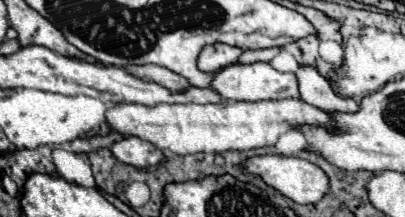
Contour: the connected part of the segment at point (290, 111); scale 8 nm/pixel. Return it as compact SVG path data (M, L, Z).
M300 98L264 100L264 102L222 102L222 104L158 104L154 108L142 104L116 104L106 112L112 130L122 136L138 136L152 142L160 150L174 154L196 152L226 152L226 150L256 150L274 146L280 134L300 126L332 126L324 110L312 108Z

